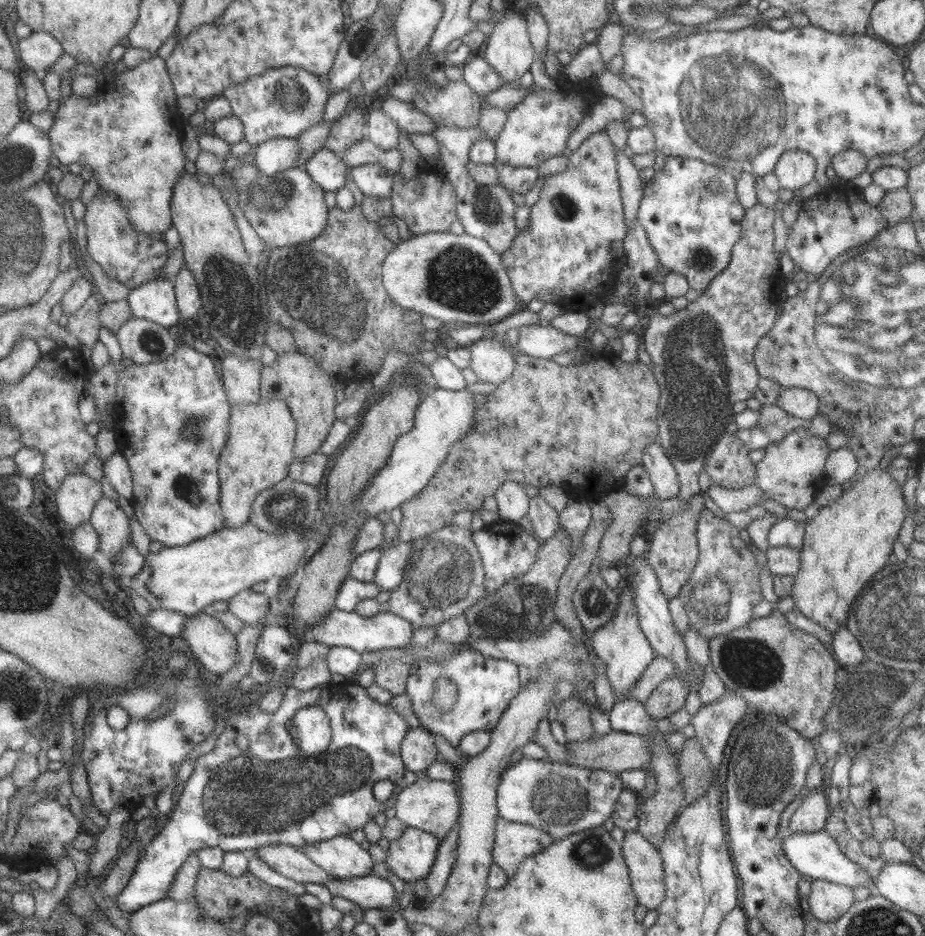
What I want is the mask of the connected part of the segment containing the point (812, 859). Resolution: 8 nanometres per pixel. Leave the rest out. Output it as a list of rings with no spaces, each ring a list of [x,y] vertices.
[[[825,829],[816,832],[797,832],[792,833],[785,838],[782,843],[785,855],[788,861],[800,872],[800,874],[811,876],[813,879],[827,880],[831,883],[845,884],[849,887],[865,886],[877,894],[877,888],[874,885],[874,878],[868,876],[868,871],[860,869],[860,865],[852,863],[847,856],[841,853],[839,844],[825,831]]]

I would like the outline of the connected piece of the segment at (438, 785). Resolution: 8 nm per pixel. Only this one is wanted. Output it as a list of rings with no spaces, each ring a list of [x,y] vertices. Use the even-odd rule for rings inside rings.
[[[424,778],[409,784],[397,795],[396,818],[405,825],[429,832],[437,836],[439,842],[448,834],[461,814],[458,785],[455,782]]]

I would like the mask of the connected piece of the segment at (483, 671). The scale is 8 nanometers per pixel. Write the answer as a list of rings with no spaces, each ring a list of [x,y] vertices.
[[[462,644],[460,649],[456,651],[456,655],[448,661],[442,661],[438,664],[434,661],[428,662],[420,659],[414,661],[414,665],[410,666],[409,669],[405,693],[410,697],[414,714],[416,714],[416,718],[418,718],[418,722],[422,724],[422,727],[446,738],[456,748],[462,737],[468,732],[474,730],[492,732],[496,727],[509,702],[521,689],[520,684],[522,682],[518,677],[518,667],[516,664],[508,662],[508,660],[484,657],[480,653],[468,649],[466,644]]]

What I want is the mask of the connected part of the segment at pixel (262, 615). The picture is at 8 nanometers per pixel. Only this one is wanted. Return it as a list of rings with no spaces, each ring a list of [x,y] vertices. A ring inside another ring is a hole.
[[[247,589],[228,601],[228,610],[244,624],[254,625],[266,619],[269,600],[266,594]]]

